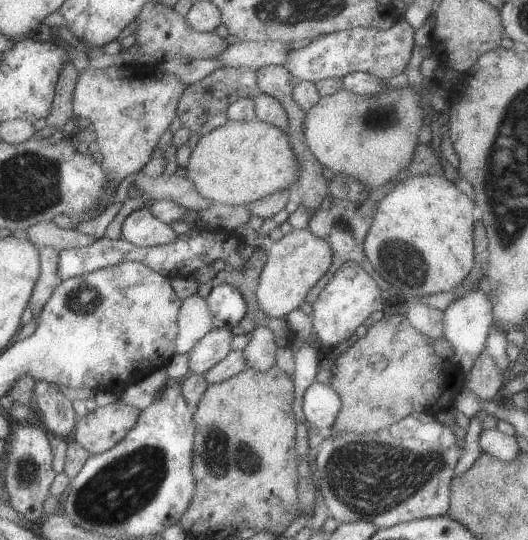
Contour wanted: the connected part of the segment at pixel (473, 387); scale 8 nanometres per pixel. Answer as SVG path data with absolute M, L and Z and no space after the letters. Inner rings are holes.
M487 349L481 350L473 362L473 366L464 377L464 387L473 392L479 400L495 398L506 375L497 370L493 358L487 354Z

